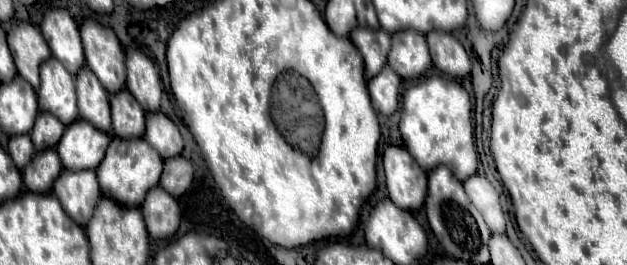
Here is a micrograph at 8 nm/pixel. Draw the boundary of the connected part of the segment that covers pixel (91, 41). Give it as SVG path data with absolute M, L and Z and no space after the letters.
M85 21L81 25L81 39L85 51L85 63L93 69L95 77L105 85L105 91L117 93L125 87L125 53L109 27L95 21Z

